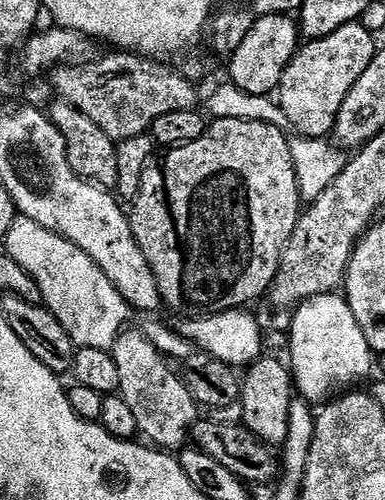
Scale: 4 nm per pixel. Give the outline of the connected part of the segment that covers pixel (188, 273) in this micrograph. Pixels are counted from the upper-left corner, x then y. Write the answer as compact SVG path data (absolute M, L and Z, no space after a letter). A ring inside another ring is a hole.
M214 119L201 137L188 141L186 144L170 147L164 153L166 156L158 155L145 167L143 178L139 182L139 194L131 201L131 211L128 213L129 225L139 250L143 250L143 258L147 258L151 266L151 274L155 274L161 303L166 309L169 307L173 312L182 312L180 315L185 318L212 316L215 312L244 309L252 300L257 300L260 296L264 297L268 293L281 261L281 251L291 238L303 211L303 201L296 180L295 162L292 161L290 137L285 135L282 129L261 121Z

